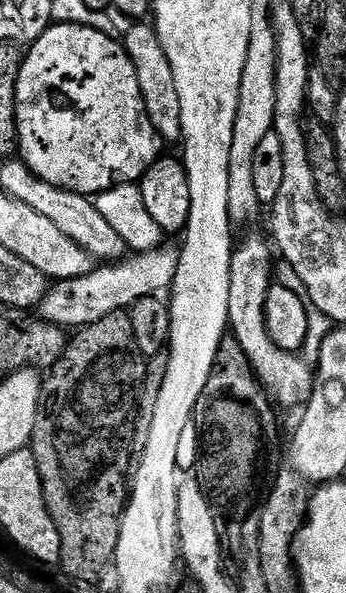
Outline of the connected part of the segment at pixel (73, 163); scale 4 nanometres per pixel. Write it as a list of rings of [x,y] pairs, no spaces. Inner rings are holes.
[[[62,22],[51,24],[29,50],[16,80],[16,120],[18,154],[36,177],[61,190],[97,196],[115,186],[137,183],[150,165],[163,157],[164,139],[148,120],[136,68],[119,39],[117,42],[90,26]]]

